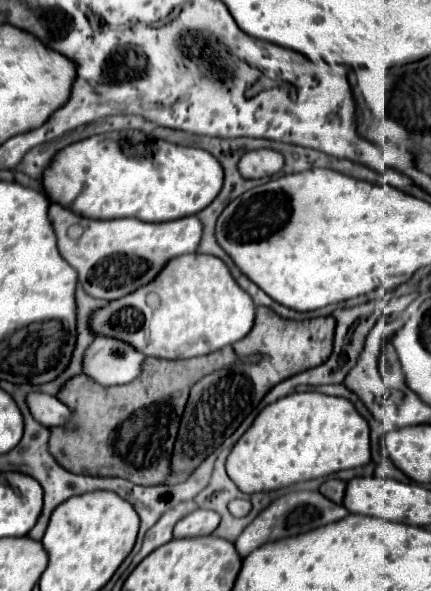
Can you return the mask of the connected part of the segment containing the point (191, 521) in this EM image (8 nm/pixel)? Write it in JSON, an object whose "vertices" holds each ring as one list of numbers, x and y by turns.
{"vertices":[[194,510,192,514,184,516,176,526,174,526,174,538,190,538,190,536,208,536,218,528,220,524,220,514,212,510]]}

